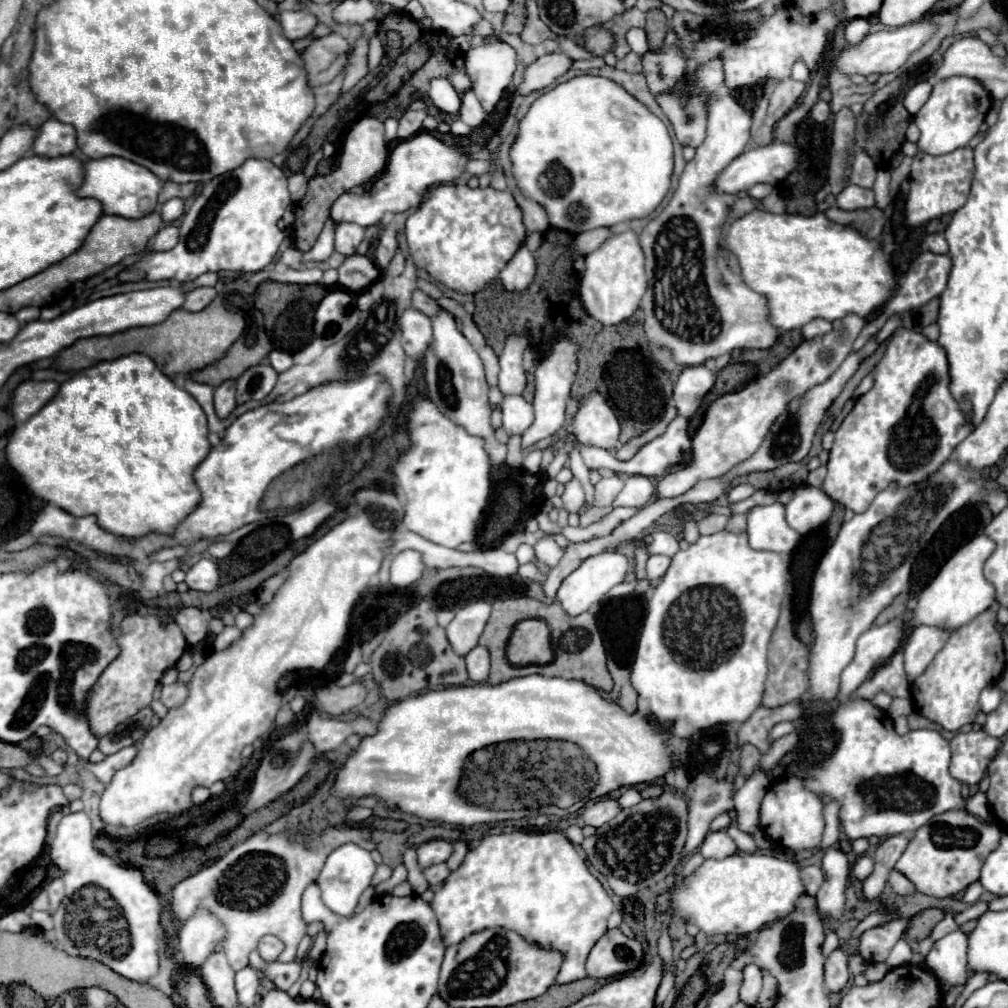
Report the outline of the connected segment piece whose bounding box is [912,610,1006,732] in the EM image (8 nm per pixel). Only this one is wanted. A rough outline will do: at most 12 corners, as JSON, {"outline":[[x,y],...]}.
{"outline":[[996,614],[954,630],[912,684],[916,710],[956,732],[1004,668]]}

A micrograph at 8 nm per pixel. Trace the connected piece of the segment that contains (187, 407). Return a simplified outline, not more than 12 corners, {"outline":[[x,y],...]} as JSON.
{"outline":[[146,354],[98,362],[6,444],[112,534],[200,502],[204,410]]}

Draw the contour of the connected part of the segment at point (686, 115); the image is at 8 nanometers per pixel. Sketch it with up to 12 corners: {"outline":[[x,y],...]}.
{"outline":[[656,96],[676,140],[698,148],[706,136],[706,98],[682,104]]}

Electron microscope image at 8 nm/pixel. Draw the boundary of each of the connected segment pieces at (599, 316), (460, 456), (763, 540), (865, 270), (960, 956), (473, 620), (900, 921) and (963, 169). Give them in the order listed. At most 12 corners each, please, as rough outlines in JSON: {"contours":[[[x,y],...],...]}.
{"contours":[[[632,230],[586,256],[584,310],[604,326],[628,320],[648,288]],[[418,394],[392,468],[404,526],[474,542],[484,440]],[[784,506],[748,512],[754,550],[790,554],[800,534],[786,524]],[[752,210],[720,250],[776,330],[868,316],[896,286],[876,240]],[[952,932],[934,944],[926,964],[942,984],[968,980],[968,936]],[[478,600],[456,612],[446,636],[458,656],[478,644],[492,606]],[[896,918],[862,934],[866,962],[884,962],[908,928]],[[972,150],[918,152],[904,224],[916,228],[962,208]]]}

